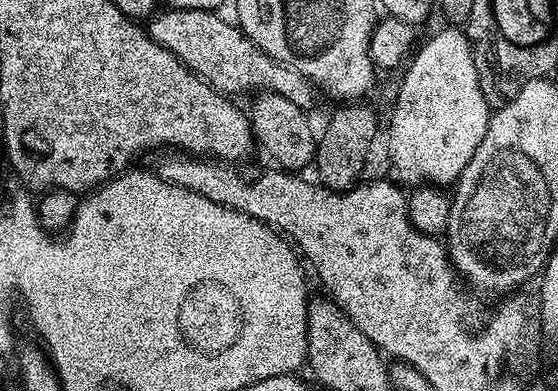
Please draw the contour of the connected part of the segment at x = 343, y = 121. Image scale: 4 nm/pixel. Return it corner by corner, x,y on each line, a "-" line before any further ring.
346,102
330,116
326,129
321,129
317,137
318,151
314,153
314,164
318,168
317,179
325,187
336,192
347,192
363,179
366,159
370,156
370,147
378,136
378,116
366,105
366,102

